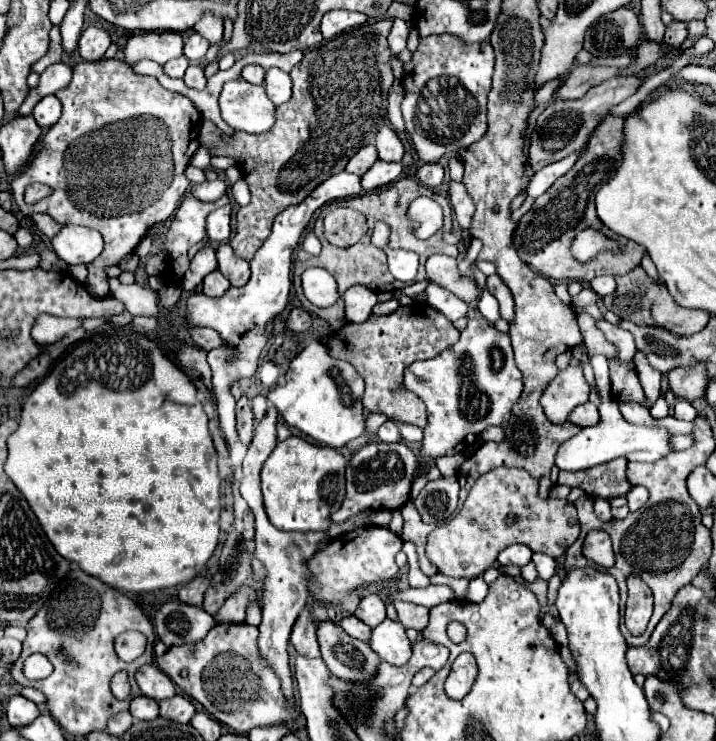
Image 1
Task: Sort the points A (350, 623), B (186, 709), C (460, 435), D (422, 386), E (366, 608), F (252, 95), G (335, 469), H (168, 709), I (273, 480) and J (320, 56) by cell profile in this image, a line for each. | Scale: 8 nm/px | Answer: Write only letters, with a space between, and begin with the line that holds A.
A
B H
C D
E
F
G I
J

